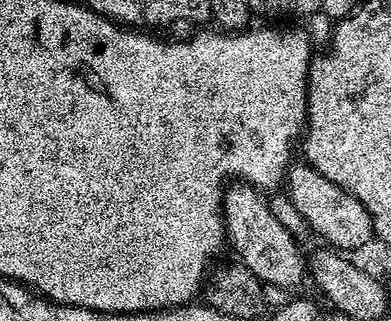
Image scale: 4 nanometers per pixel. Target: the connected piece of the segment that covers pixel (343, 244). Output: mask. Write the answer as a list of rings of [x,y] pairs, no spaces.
[[[296,161],[286,172],[286,188],[292,207],[304,218],[304,223],[320,239],[325,239],[329,248],[340,253],[352,253],[368,242],[373,242],[372,218],[366,213],[366,205],[358,201],[346,189],[334,185],[322,173],[318,173],[306,161]]]

